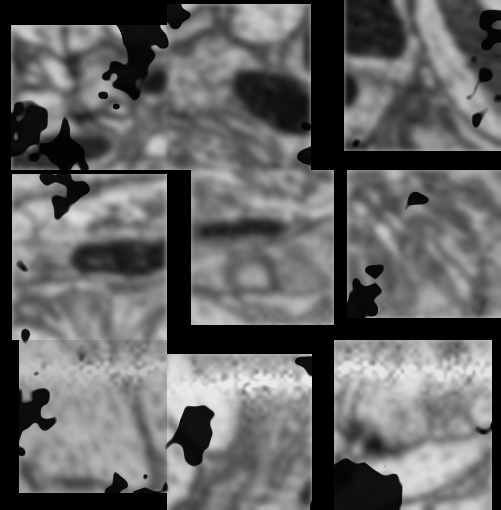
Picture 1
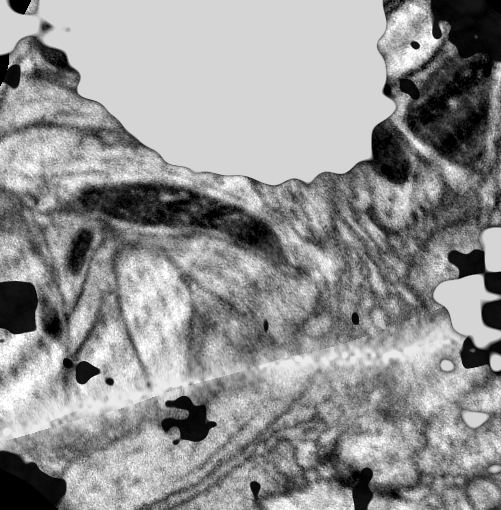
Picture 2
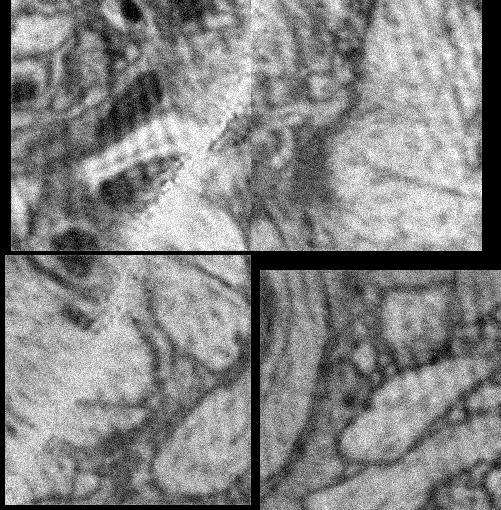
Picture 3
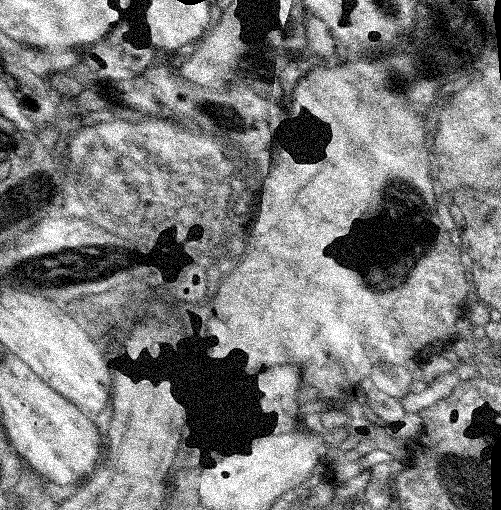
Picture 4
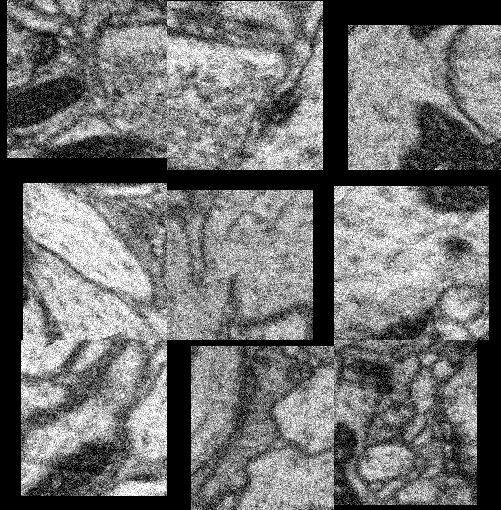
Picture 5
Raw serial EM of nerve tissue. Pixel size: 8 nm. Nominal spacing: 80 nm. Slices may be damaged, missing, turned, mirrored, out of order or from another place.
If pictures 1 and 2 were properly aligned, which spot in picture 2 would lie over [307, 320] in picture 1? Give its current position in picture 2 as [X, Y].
[252, 359]

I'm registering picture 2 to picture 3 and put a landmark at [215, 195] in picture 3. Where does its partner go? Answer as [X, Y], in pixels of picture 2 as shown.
[186, 266]

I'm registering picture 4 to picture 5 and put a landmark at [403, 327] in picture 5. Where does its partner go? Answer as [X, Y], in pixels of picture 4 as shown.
[345, 402]

